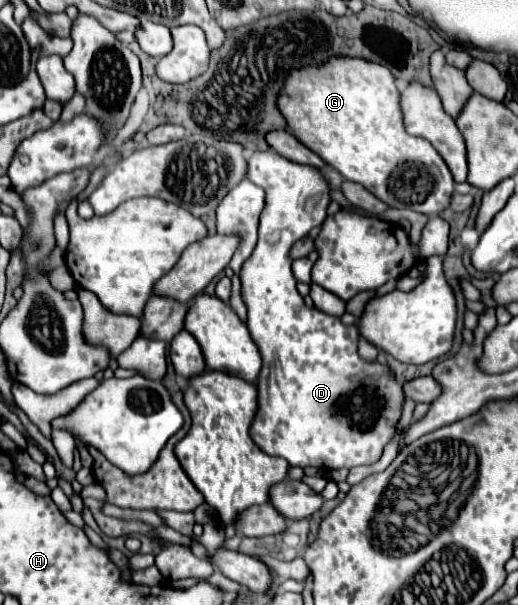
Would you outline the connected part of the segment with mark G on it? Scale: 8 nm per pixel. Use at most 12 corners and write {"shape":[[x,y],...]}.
{"shape":[[386,67],[294,69],[302,145],[390,207],[438,215],[454,179],[404,131]]}

